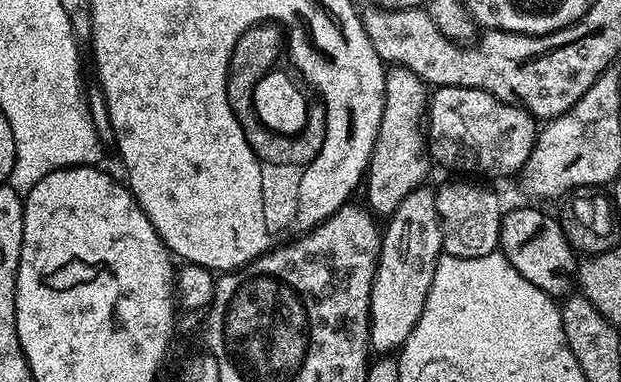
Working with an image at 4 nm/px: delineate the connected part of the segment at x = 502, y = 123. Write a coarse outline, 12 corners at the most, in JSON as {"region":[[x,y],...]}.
{"region":[[437,86],[430,154],[465,175],[519,175],[538,133],[523,106]]}

